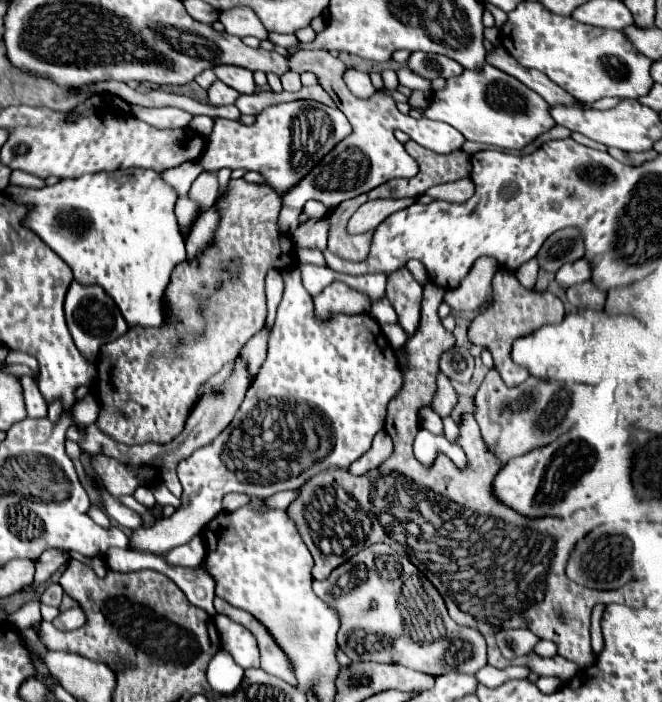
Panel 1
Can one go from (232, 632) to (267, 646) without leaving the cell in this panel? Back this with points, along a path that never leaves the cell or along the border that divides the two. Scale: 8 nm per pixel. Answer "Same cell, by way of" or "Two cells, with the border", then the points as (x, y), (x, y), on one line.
Two cells, with the border (216, 614), (226, 615), (233, 621), (239, 622), (256, 637), (260, 651), (260, 668)

